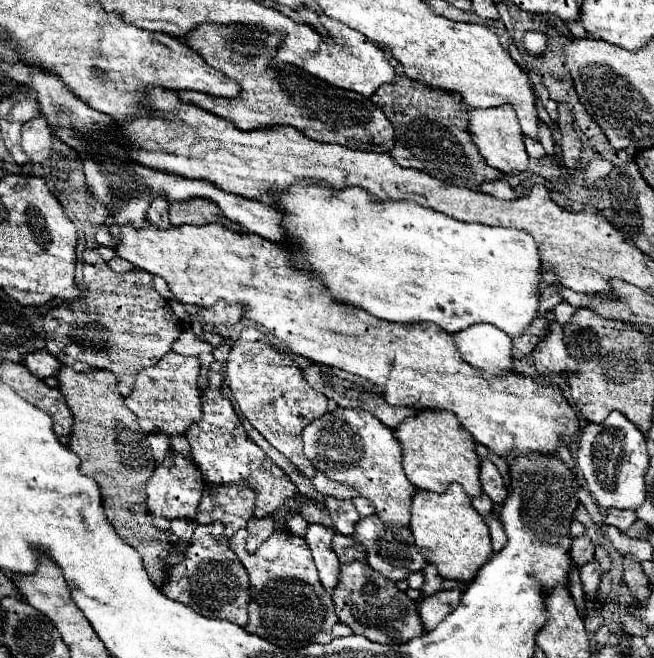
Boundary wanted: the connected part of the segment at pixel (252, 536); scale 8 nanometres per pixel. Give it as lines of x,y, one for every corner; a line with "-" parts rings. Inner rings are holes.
252,517
246,529
248,529
246,550
249,553
254,553
260,546
260,543
262,543
266,537
270,537
270,533
274,533
274,523
272,523
272,517
266,517
266,519
256,519
256,517

